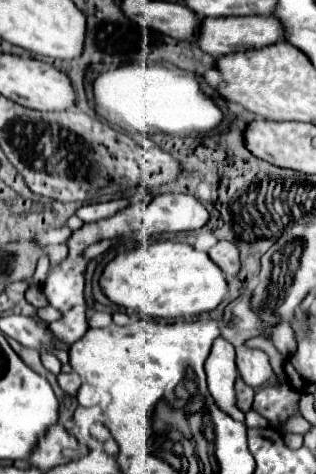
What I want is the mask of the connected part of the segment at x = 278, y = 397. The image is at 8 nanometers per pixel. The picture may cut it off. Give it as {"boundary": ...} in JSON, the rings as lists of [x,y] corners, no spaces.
{"boundary":[[[281,384],[257,390],[253,408],[265,416],[271,426],[277,428],[293,412],[293,408],[297,408],[295,404],[299,404],[299,392],[287,384]]]}

